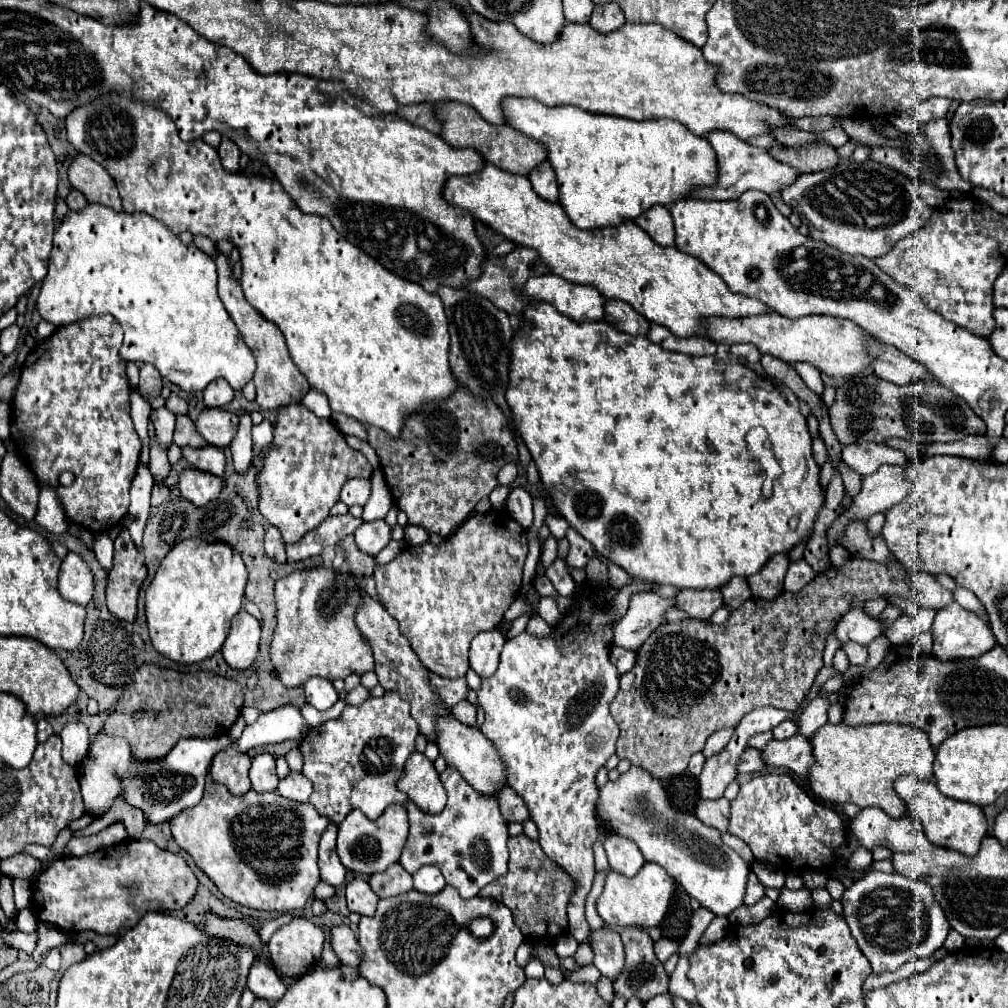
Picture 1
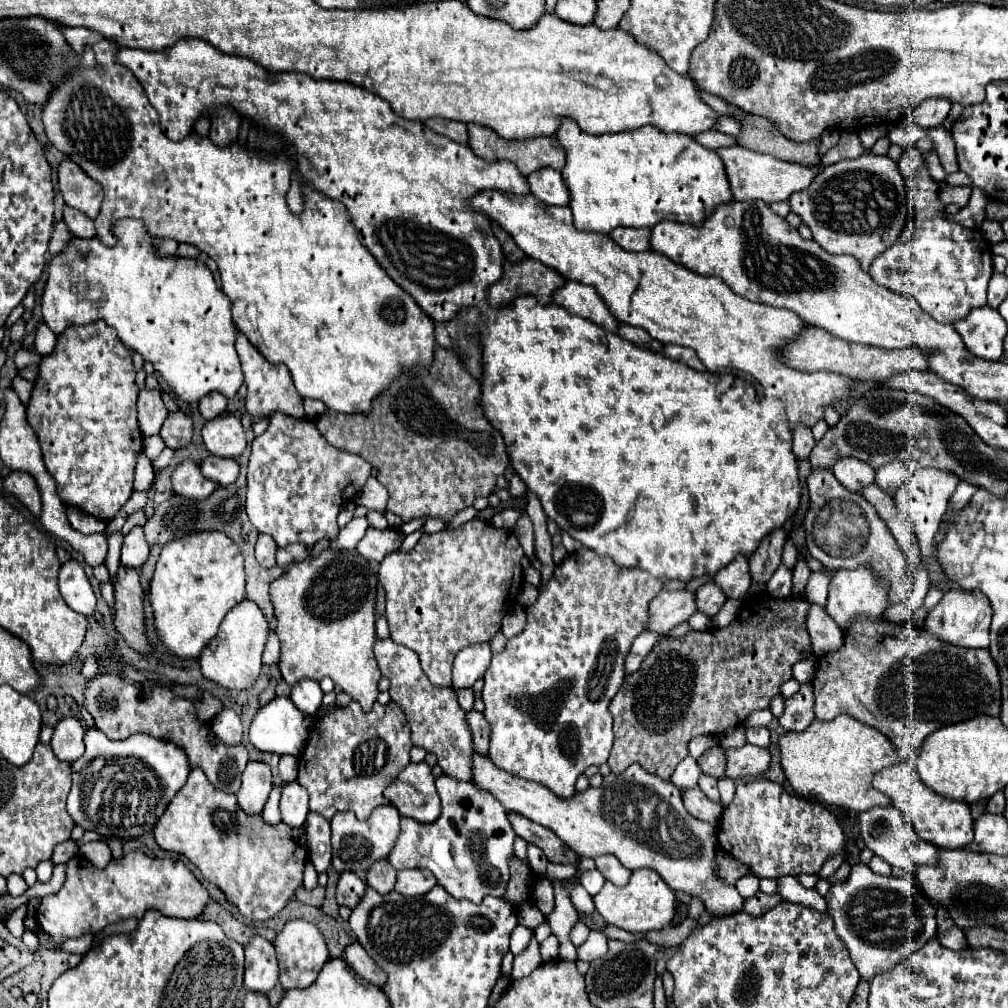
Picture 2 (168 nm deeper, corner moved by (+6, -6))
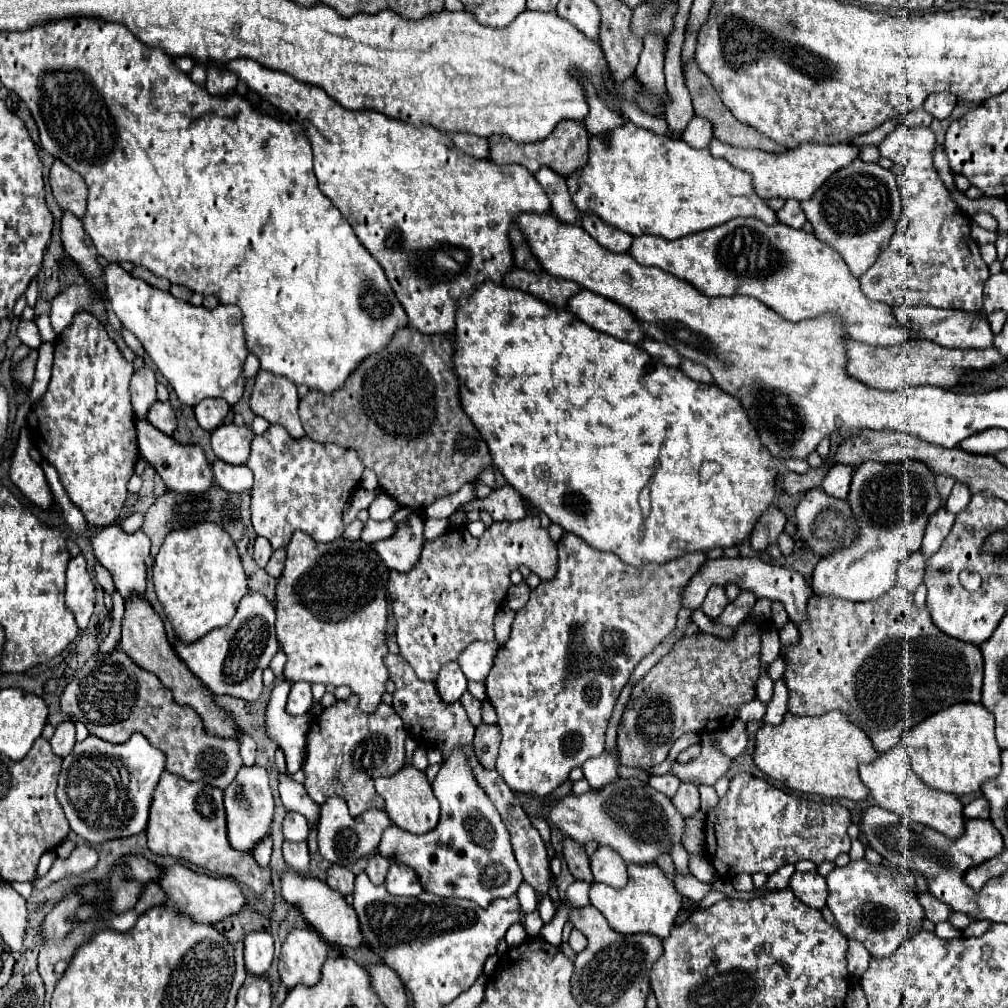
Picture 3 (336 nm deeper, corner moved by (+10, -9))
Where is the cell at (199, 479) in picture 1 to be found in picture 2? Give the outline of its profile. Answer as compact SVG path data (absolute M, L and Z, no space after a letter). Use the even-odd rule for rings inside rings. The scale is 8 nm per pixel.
M183 460L177 466L177 470L173 472L171 482L173 482L175 494L185 496L185 498L193 498L193 500L205 500L217 488L215 482L209 482L201 474L199 464L195 464L193 460Z

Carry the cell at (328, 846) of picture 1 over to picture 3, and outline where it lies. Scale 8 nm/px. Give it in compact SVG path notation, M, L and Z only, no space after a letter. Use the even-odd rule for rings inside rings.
M279 773L279 795L287 811L299 811L309 819L309 825L313 825L319 819L319 805L305 793L305 787L301 783L295 783L291 775Z

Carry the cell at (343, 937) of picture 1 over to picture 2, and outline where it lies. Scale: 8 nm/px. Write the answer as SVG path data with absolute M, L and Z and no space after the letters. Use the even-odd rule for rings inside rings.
M357 942L349 944L349 948L343 948L341 958L343 958L343 960L349 964L349 968L351 968L355 974L359 974L361 978L369 980L369 982L375 984L375 986L383 986L385 974L381 972L381 968L369 958L369 954L367 954Z

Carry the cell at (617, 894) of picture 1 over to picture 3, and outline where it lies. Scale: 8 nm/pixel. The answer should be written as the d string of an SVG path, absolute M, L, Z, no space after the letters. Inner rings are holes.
M657 863L629 865L629 883L621 889L613 889L605 883L593 883L589 897L591 897L591 905L603 913L603 917L609 921L609 925L617 933L623 933L623 935L651 933L659 939L665 939L669 937L669 931L681 909L679 893L675 891L671 879L665 875L665 871Z

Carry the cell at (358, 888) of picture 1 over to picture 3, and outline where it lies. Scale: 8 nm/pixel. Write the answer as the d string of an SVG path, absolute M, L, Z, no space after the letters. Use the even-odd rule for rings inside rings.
M331 865L327 869L327 885L343 895L351 893L353 891L353 871L349 867L343 867L343 865Z

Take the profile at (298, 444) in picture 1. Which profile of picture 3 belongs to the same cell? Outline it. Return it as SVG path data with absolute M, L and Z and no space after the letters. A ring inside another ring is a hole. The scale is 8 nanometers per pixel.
M271 425L263 435L255 435L251 443L251 455L247 461L247 467L255 475L255 485L251 491L251 521L253 529L257 535L269 539L273 549L287 547L291 541L291 535L301 529L309 533L315 541L327 543L343 535L343 507L349 503L349 497L353 497L355 489L359 487L361 473L363 473L363 463L357 457L353 449L335 445L335 443L317 443L311 441L309 437L295 441L289 437L281 425Z

